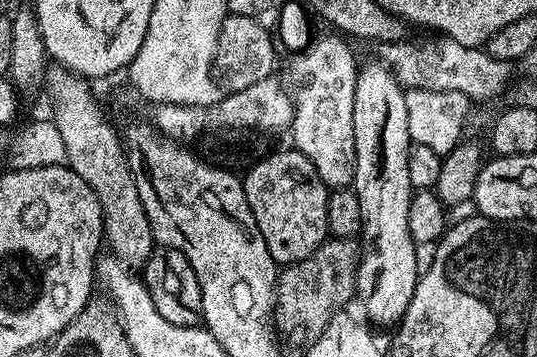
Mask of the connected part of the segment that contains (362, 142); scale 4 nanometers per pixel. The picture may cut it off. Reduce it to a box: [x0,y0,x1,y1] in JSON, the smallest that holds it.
[352,62,418,328]

